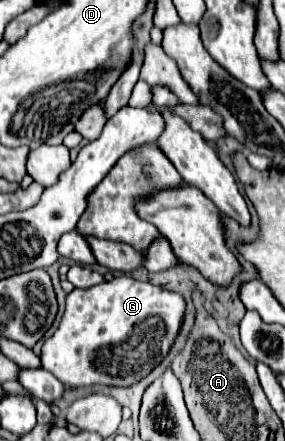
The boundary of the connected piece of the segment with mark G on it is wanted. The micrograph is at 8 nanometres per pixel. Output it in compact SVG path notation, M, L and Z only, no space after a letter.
M119 275L111 281L89 289L73 289L67 295L67 307L59 329L43 343L41 363L67 387L131 387L149 375L171 351L185 317L185 299L179 293L151 285L149 281L137 281L129 275Z

